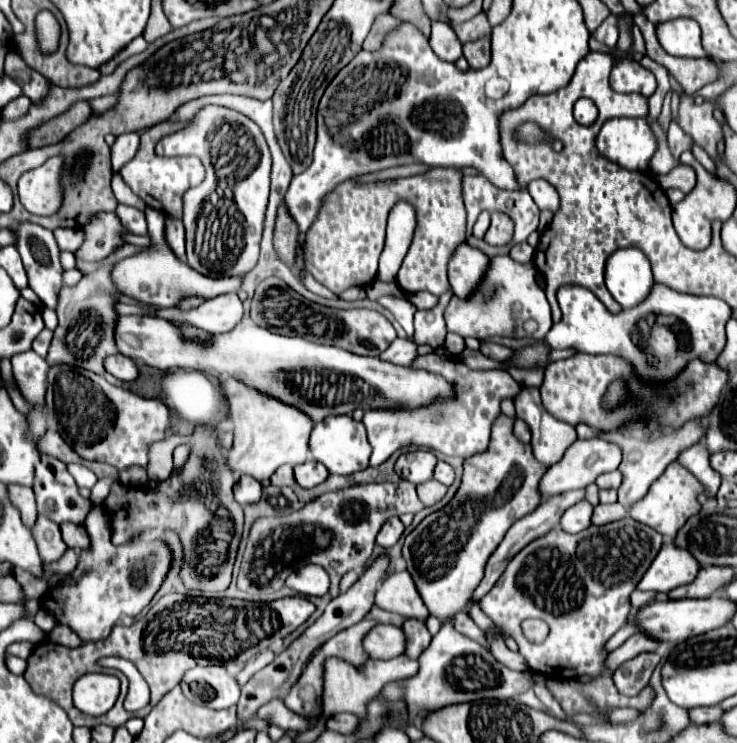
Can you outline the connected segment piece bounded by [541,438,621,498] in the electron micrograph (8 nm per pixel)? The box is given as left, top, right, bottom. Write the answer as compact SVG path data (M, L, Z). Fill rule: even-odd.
M589 438L589 440L575 440L563 454L563 458L551 466L543 480L541 480L541 494L543 498L549 498L553 494L561 494L561 492L567 492L567 490L577 490L577 488L585 488L587 484L595 482L595 478L599 474L605 474L605 472L613 472L617 470L621 462L621 452L619 452L619 446L613 444L613 442L607 442L603 438Z

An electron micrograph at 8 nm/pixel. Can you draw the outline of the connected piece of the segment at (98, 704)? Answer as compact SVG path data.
M85 674L73 686L75 706L91 716L107 714L119 696L119 678L109 674Z

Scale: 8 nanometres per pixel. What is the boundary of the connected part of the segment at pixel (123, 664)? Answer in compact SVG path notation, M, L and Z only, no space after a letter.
M113 656L113 658L101 658L99 664L107 668L117 668L127 676L129 687L124 701L124 708L127 711L137 712L149 704L149 686L133 662Z

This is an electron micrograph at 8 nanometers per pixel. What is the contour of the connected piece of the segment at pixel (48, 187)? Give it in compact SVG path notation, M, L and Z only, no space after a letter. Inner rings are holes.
M63 156L49 158L43 166L25 172L17 182L17 194L21 204L31 214L55 212L63 200L61 188Z

